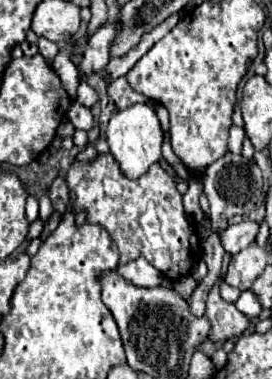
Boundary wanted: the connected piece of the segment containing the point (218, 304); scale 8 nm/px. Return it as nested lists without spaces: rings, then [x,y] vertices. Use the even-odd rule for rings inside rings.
[[[223,276],[217,278],[215,286],[211,288],[207,296],[207,312],[205,316],[211,320],[211,340],[229,340],[241,336],[249,328],[249,318],[239,312],[233,304],[223,302],[219,296],[219,284],[223,282]]]

